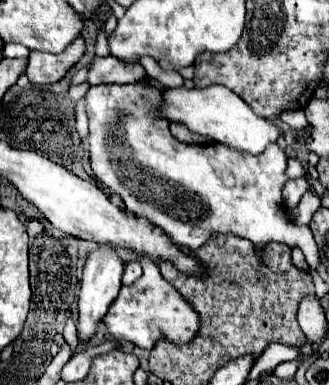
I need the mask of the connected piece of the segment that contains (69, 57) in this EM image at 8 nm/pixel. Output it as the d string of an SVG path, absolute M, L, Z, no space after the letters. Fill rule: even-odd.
M77 35L77 39L59 55L31 51L29 65L27 65L27 77L31 83L37 83L37 85L55 83L81 59L83 53L85 53L83 35Z

